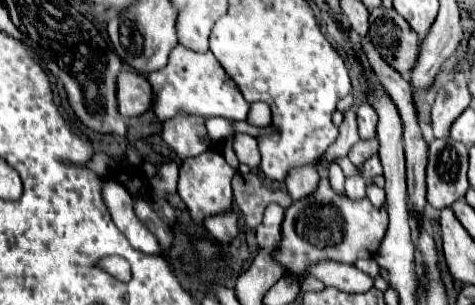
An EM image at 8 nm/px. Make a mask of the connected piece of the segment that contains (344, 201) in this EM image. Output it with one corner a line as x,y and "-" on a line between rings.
317,165
321,175
319,189
309,197
293,203
285,209
281,227
281,241
273,253
273,259
291,275
305,275
305,269
319,261
355,263
357,259
369,259
377,253
377,247
387,231
387,211
377,211
369,199
353,203
347,195
335,195
329,189
327,169

